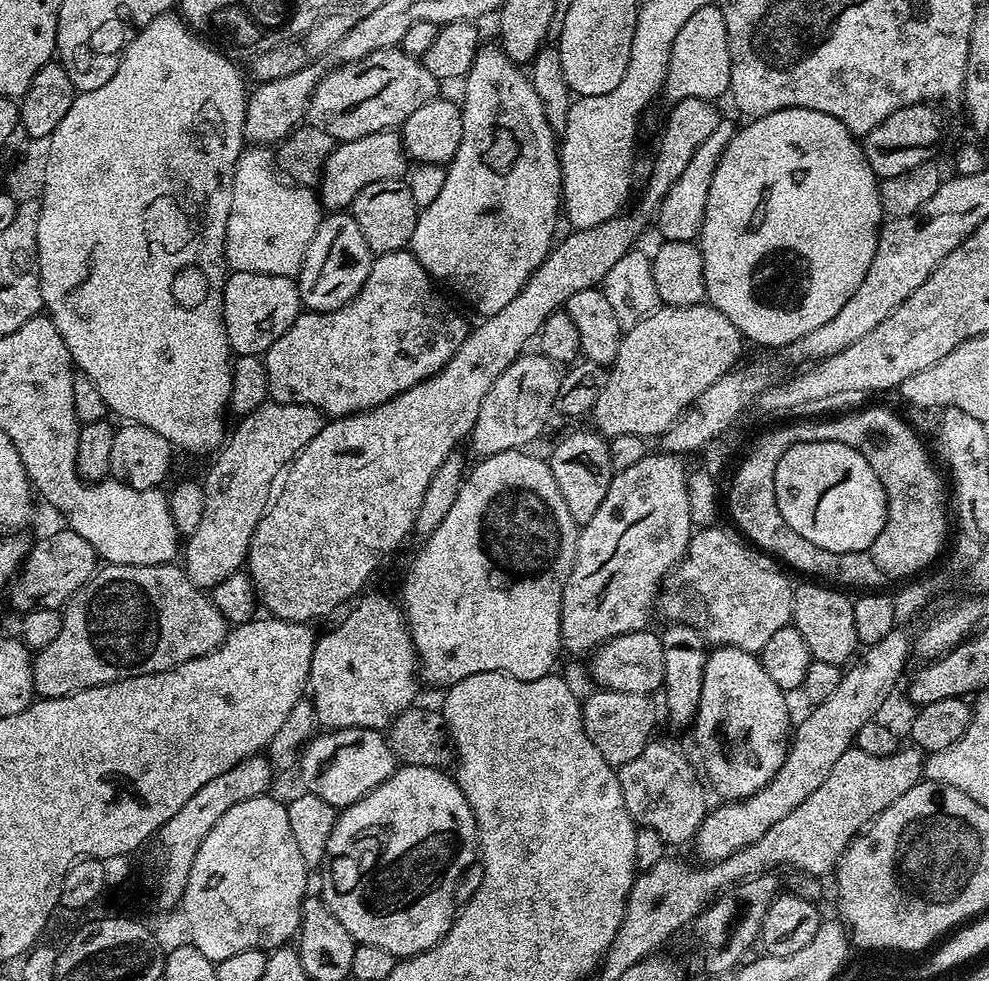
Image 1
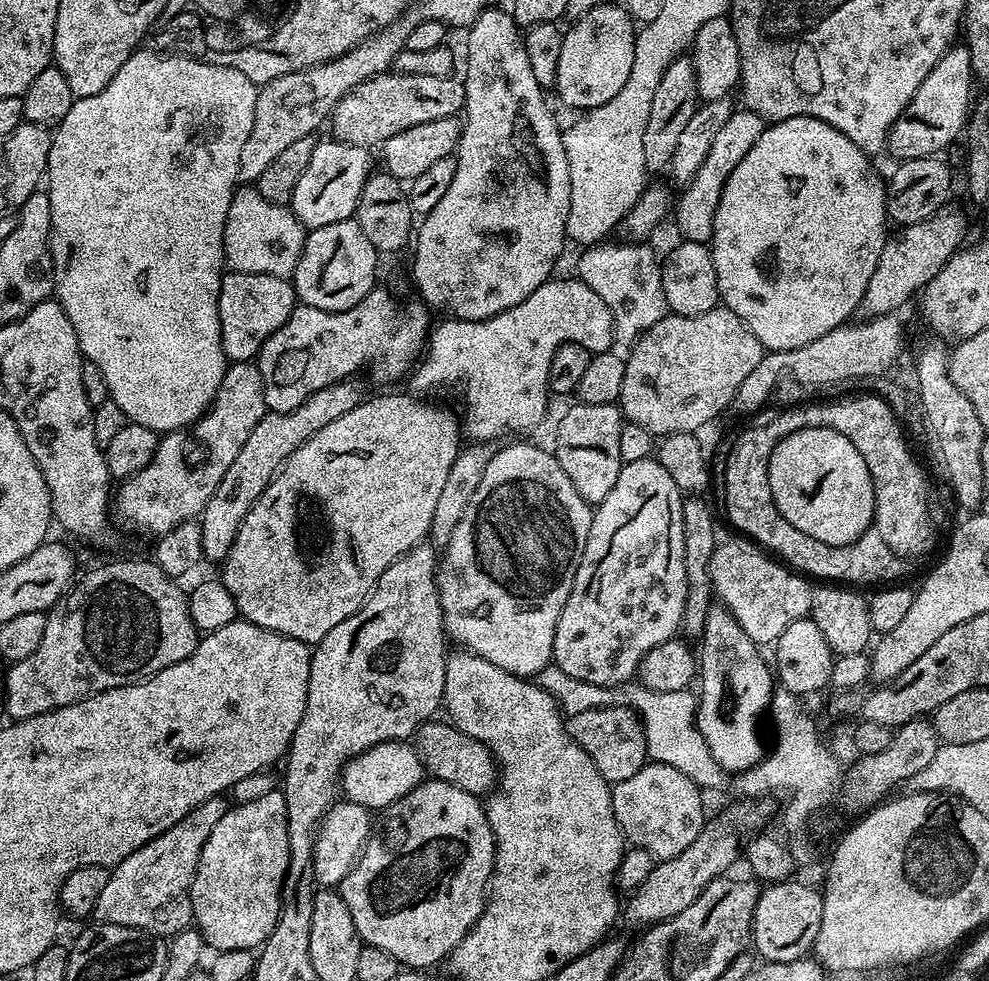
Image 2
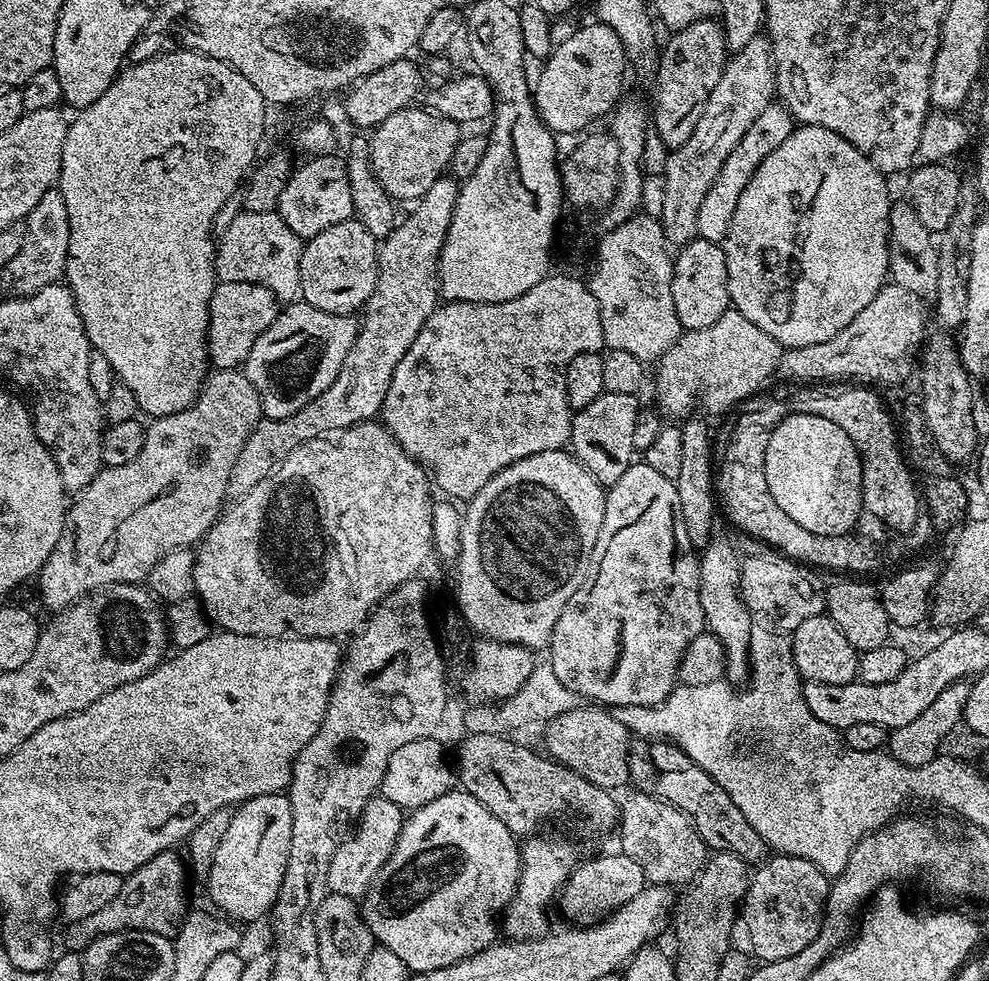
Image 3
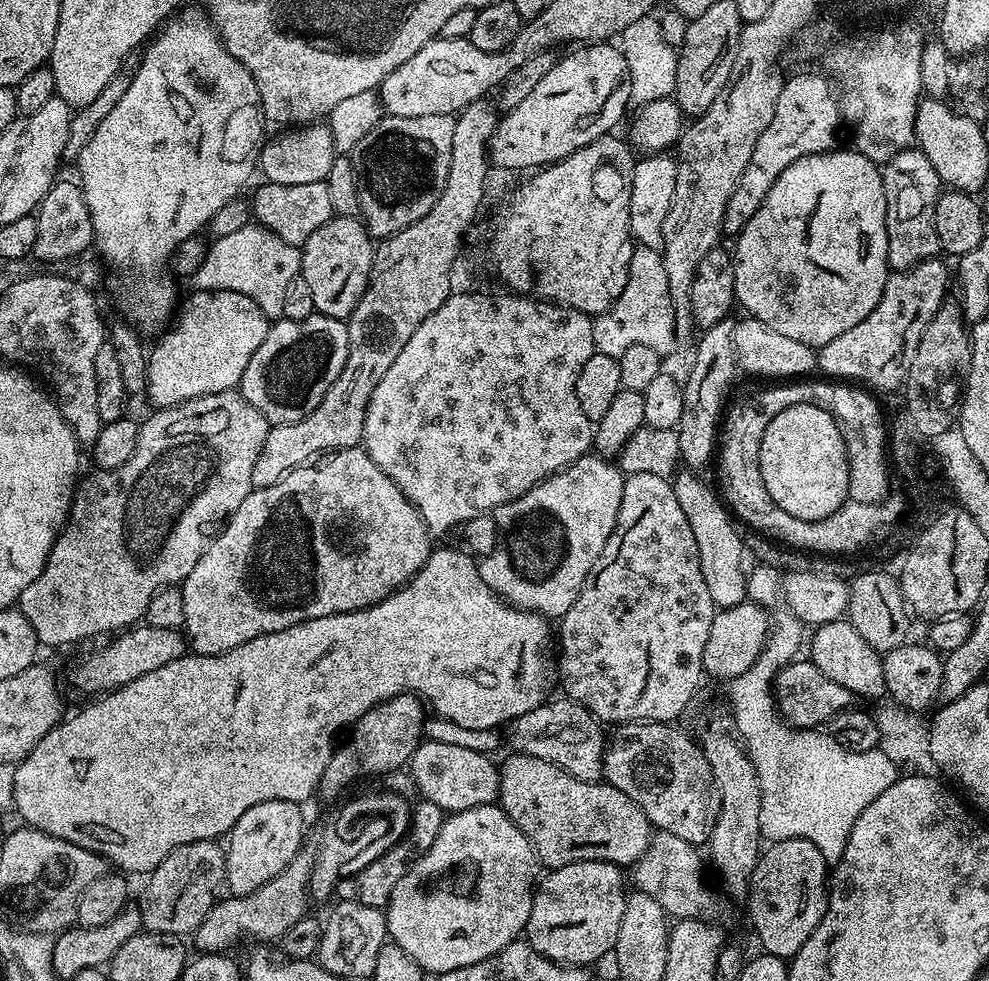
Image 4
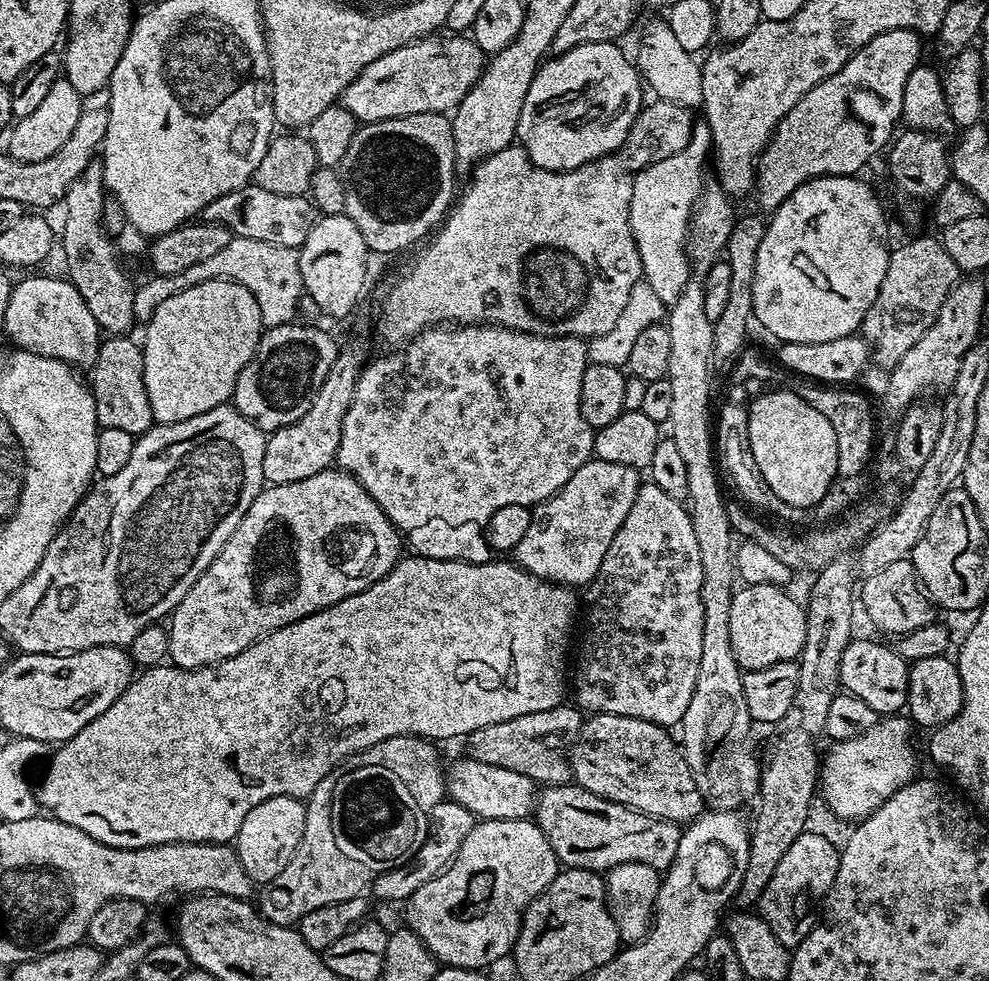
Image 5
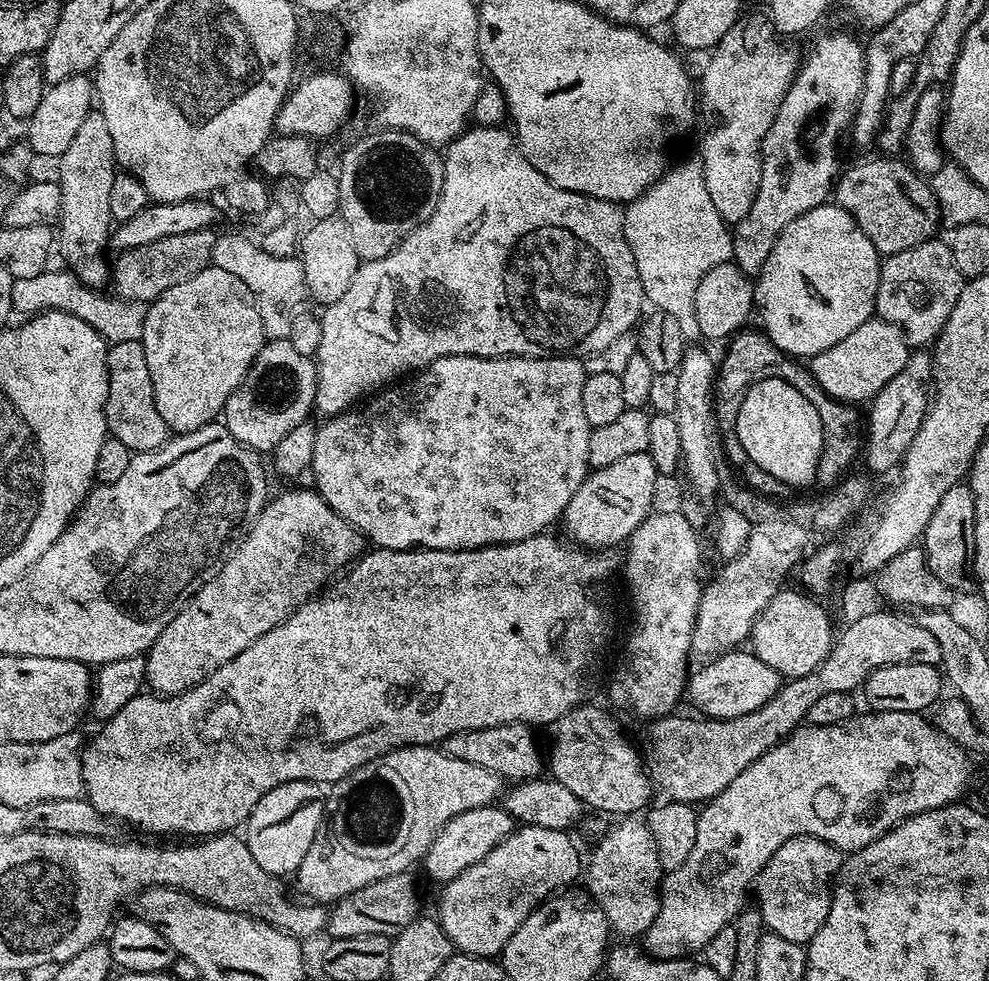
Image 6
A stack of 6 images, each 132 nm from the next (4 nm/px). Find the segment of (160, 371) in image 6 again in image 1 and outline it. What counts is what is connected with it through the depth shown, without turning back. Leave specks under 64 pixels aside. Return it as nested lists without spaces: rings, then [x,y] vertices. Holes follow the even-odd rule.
[[[232,272],[224,282],[224,325],[228,347],[236,356],[258,356],[290,330],[302,311],[297,281],[278,274]]]

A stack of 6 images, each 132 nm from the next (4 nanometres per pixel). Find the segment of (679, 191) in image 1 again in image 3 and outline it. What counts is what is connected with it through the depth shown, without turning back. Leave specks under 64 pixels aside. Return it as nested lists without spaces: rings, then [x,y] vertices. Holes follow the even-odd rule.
[[[770,106],[762,110],[758,118],[754,118],[750,130],[742,134],[742,142],[738,142],[738,146],[730,150],[730,158],[726,158],[718,178],[714,178],[714,186],[710,186],[710,190],[706,190],[706,198],[702,198],[702,207],[698,210],[696,223],[696,234],[699,239],[709,240],[715,244],[724,241],[730,230],[730,222],[734,218],[734,210],[738,206],[738,198],[742,198],[742,190],[746,190],[746,182],[754,178],[754,170],[762,166],[764,159],[774,150],[778,150],[778,146],[782,146],[786,138],[790,138],[793,127],[792,115],[783,106]]]

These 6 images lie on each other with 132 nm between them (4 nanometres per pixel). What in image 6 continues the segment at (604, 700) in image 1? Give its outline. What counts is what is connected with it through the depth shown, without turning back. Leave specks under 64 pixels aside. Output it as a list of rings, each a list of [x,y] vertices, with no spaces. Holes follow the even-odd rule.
[[[503,724],[482,730],[466,730],[450,734],[450,738],[443,741],[442,748],[454,758],[462,758],[462,762],[474,762],[474,766],[482,766],[482,770],[498,774],[505,782],[531,780],[539,777],[546,768],[541,745],[540,748],[536,745],[536,736],[532,732],[535,731],[526,724]]]

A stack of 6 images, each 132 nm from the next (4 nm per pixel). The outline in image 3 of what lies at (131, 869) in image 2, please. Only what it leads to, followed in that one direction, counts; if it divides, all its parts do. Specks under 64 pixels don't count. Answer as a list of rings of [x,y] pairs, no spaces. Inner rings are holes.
[[[169,850],[159,852],[150,862],[138,866],[129,876],[124,877],[122,890],[118,890],[114,902],[98,914],[90,914],[90,918],[82,918],[82,922],[74,922],[67,925],[64,932],[65,949],[83,953],[88,943],[99,936],[105,936],[111,932],[153,932],[159,936],[175,937],[184,917],[189,911],[188,905],[188,880],[186,860],[179,851]]]

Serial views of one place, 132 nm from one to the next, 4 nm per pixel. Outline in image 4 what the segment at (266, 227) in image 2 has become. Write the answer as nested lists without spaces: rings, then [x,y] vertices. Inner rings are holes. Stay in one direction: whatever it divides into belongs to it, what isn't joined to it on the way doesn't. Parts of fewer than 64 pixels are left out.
[[[249,222],[235,234],[215,237],[209,243],[206,262],[198,266],[196,273],[190,277],[191,287],[198,292],[216,292],[230,290],[246,294],[275,322],[285,315],[284,307],[288,304],[288,291],[292,288],[292,279],[300,276],[301,249],[290,242],[282,242],[278,234],[269,228],[262,228],[255,222]]]

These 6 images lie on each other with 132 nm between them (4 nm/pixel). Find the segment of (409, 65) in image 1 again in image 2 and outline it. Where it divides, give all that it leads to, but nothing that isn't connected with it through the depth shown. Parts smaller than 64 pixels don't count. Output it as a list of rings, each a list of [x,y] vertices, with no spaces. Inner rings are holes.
[[[389,70],[361,82],[331,111],[331,135],[346,144],[383,145],[385,140],[422,122],[456,116],[464,107],[464,81],[452,76],[419,76]]]

